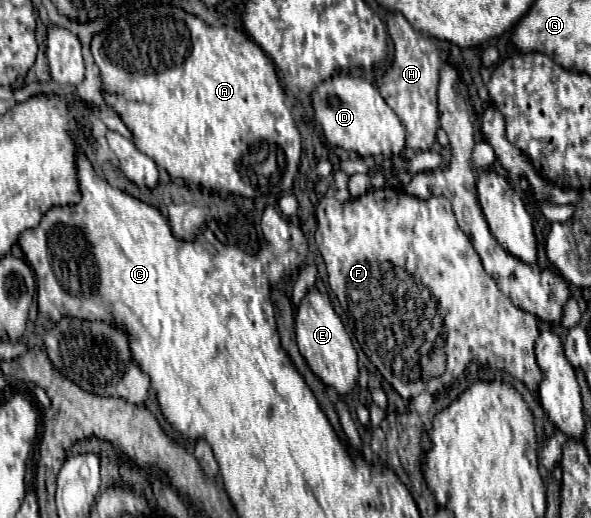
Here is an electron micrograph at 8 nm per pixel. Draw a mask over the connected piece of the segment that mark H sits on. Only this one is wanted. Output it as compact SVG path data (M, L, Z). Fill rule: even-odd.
M393 20L391 26L393 26L391 40L395 44L395 56L391 66L377 80L377 88L385 98L385 102L395 110L395 114L403 122L407 148L423 152L429 150L437 140L437 128L439 128L437 84L439 84L439 68L443 66L443 62L439 58L435 44L425 34L415 30L415 38L399 38L401 24L397 26L397 20Z

